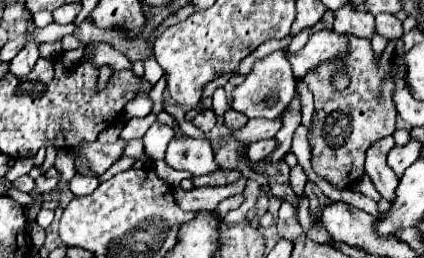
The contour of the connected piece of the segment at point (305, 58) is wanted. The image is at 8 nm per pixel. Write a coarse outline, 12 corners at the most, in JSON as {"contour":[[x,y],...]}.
{"contour":[[312,33],[304,49],[284,49],[300,79],[312,65],[344,57],[344,37]]}

